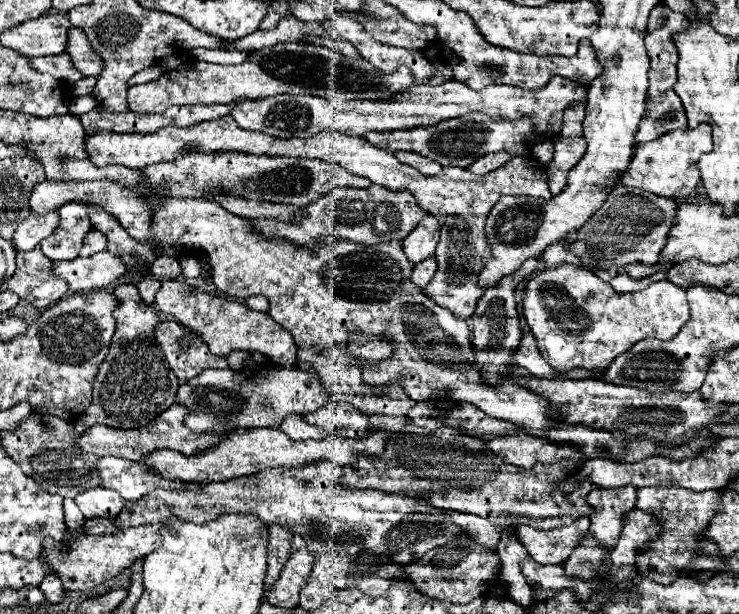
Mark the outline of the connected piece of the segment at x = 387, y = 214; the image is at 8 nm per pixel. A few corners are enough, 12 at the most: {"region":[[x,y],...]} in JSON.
{"region":[[342,187],[264,235],[312,247],[326,235],[402,241],[426,211],[408,191]]}

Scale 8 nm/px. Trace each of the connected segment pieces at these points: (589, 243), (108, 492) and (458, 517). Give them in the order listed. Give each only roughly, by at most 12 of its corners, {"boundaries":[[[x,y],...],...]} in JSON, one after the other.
{"boundaries":[[[616,185],[580,229],[584,267],[660,259],[674,199]],[[112,489],[78,493],[84,517],[118,515],[124,499]],[[456,511],[446,513],[476,543],[496,549],[502,529],[492,521]]]}

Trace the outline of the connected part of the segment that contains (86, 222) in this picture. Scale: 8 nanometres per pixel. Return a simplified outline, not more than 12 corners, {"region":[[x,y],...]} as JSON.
{"region":[[88,203],[60,207],[40,247],[52,261],[76,259],[92,229]]}

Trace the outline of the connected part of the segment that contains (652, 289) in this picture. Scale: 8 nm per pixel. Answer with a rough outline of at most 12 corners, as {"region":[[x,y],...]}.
{"region":[[564,265],[526,283],[524,315],[554,371],[606,367],[672,339],[686,291],[616,293]]}

